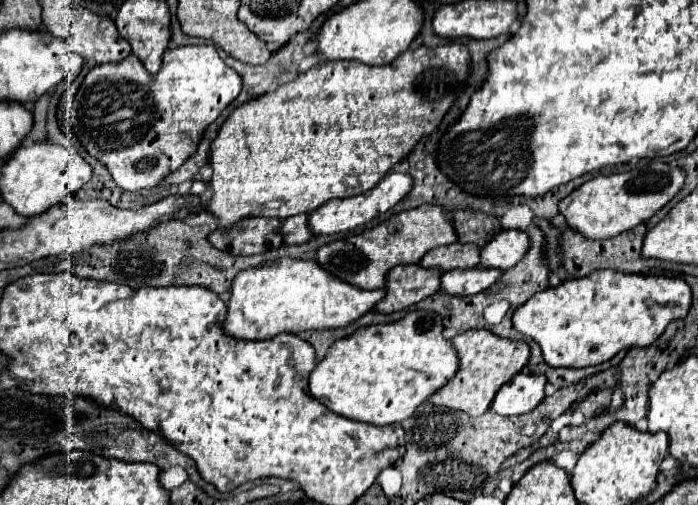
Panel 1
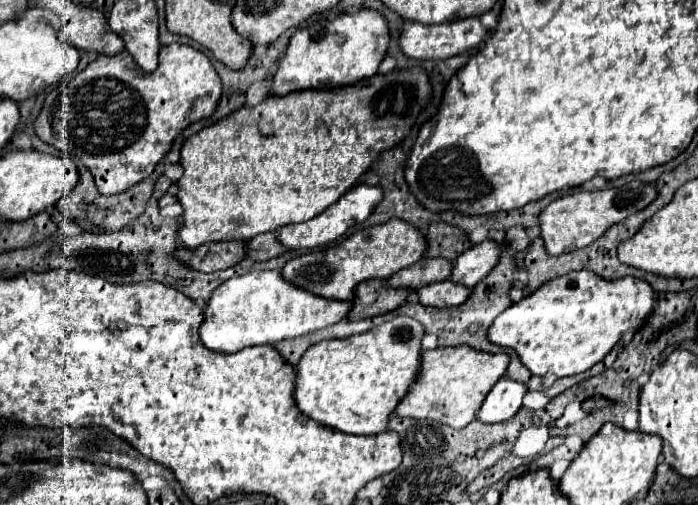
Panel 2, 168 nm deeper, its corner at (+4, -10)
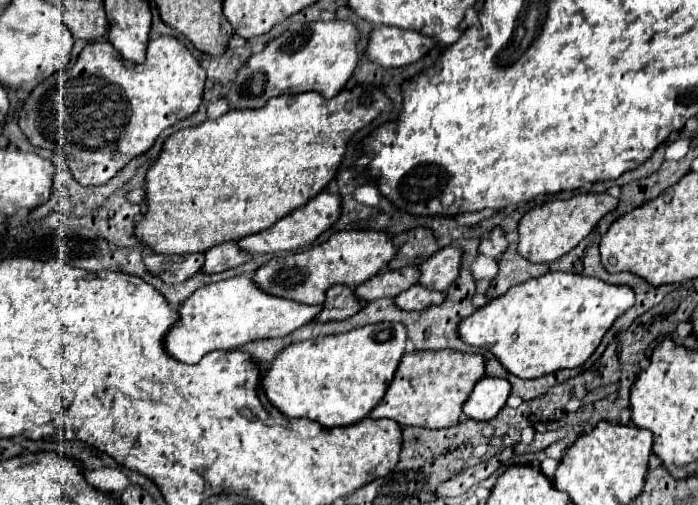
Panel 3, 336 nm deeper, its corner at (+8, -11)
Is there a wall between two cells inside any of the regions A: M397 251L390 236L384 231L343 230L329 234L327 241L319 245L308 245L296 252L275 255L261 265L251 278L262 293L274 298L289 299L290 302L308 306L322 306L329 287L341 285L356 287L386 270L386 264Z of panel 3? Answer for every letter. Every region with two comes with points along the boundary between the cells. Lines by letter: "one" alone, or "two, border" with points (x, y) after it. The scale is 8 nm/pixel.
A: one

